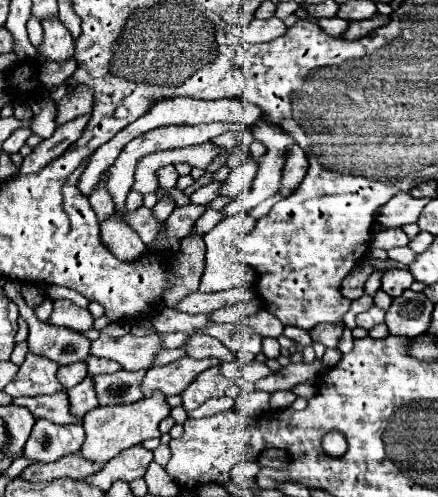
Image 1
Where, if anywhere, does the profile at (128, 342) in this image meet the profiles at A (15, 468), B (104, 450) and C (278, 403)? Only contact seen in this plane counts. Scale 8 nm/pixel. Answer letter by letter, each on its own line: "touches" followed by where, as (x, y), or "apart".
A: apart
B: apart
C: apart

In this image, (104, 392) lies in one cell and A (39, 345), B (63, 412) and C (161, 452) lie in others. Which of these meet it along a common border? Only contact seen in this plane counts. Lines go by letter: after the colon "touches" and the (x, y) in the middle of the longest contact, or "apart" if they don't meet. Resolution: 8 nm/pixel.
A: apart
B: apart
C: apart

